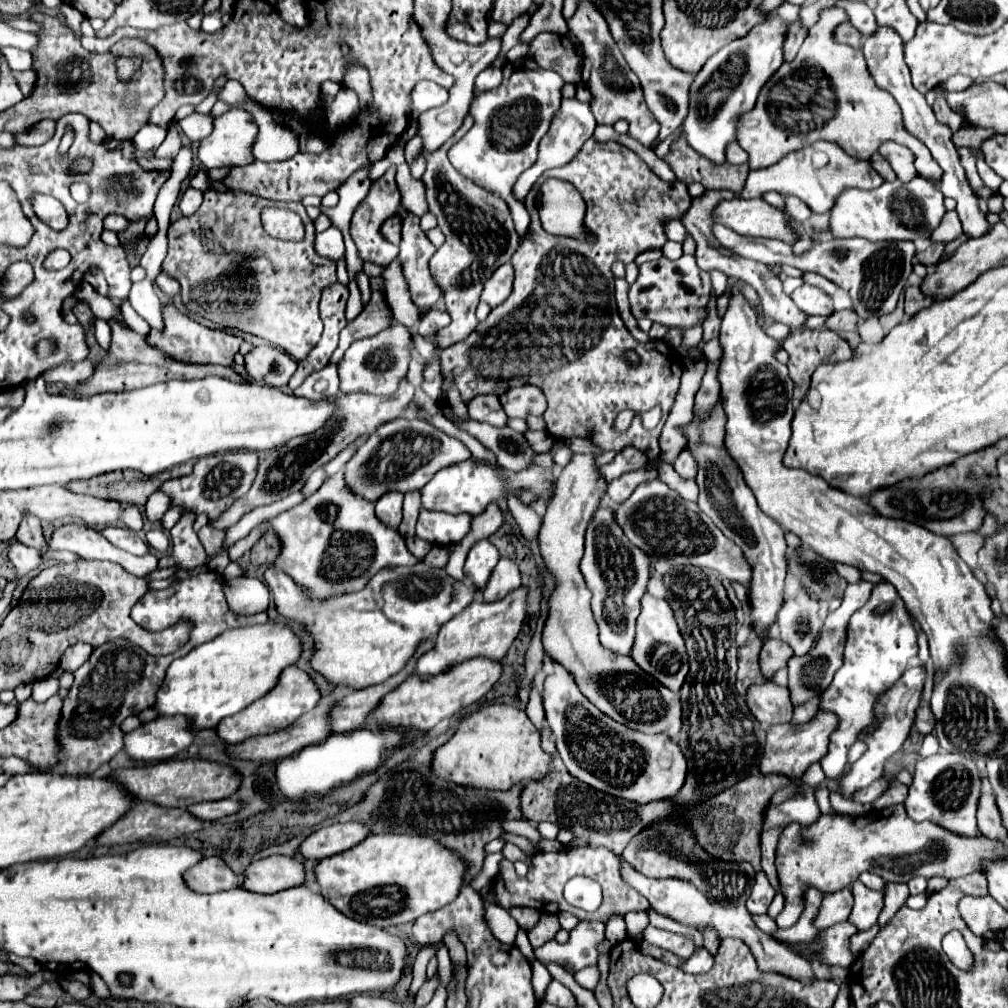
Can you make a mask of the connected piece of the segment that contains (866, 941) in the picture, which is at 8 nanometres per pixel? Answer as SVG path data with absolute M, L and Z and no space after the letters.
M879 924L871 926L871 930L865 930L865 932L861 932L861 934L851 936L849 946L851 946L851 952L855 954L855 958L857 958L859 954L863 954L863 950L867 950L867 946L869 946L871 940L877 936L877 932L879 932Z

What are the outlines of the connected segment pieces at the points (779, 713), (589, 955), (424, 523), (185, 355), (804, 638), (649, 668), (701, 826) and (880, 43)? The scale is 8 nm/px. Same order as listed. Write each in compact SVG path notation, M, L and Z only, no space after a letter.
M765 682L763 686L751 686L745 694L745 702L751 714L761 724L785 724L791 720L793 704L789 700L789 690L777 686L775 682Z
M579 922L569 932L569 940L559 944L551 940L535 950L535 956L541 964L559 964L561 968L571 968L573 972L593 966L597 962L597 946L603 940L603 924L601 922Z
M421 510L415 534L431 544L451 546L461 542L471 530L471 514L445 514L433 510Z
M169 300L163 306L163 330L155 330L151 328L151 332L147 334L147 344L159 348L165 356L177 360L177 362L185 362L185 364L221 364L221 366L231 366L235 354L239 352L239 346L243 342L243 338L227 334L223 330L213 330L207 326L197 324L195 320L187 318L185 314L181 314L175 308L175 302Z
M801 592L799 596L785 600L783 608L779 610L777 624L779 638L793 648L795 656L803 656L811 650L821 628L819 604L809 600L807 592Z
M645 592L643 598L641 598L641 614L637 618L635 646L631 648L629 656L635 660L635 664L641 670L645 670L653 678L657 678L663 686L667 686L673 692L679 692L681 684L685 682L689 664L687 664L685 642L683 642L683 638L679 634L677 622L673 618L673 610L671 610L671 606L665 600L655 598L649 592Z
M751 774L745 780L737 782L735 786L713 796L709 802L693 808L693 814L689 814L689 818L691 818L691 824L697 832L699 844L721 860L749 862L749 864L753 864L755 870L761 870L759 830L761 830L763 810L769 804L771 796L777 790L785 788L787 784L789 784L789 778L785 778L781 774L773 774L773 776Z
M877 28L877 32L873 36L869 36L865 40L865 46L863 46L863 54L865 54L865 62L867 62L867 68L875 80L875 84L883 90L887 90L895 100L897 104L901 106L903 110L903 122L905 122L905 128L915 136L919 138L927 148L929 152L933 154L935 162L943 168L943 178L941 178L941 192L945 196L951 196L957 200L957 214L961 218L961 224L963 224L963 232L967 238L979 238L981 234L987 234L987 230L991 230L991 224L987 222L985 218L985 212L979 210L979 202L977 202L977 196L973 194L971 186L969 186L969 180L965 176L965 170L961 166L961 160L959 160L959 154L957 154L957 148L951 140L953 132L939 124L931 106L925 102L925 96L915 90L915 86L911 84L911 74L909 74L909 68L907 64L903 62L903 40L899 38L899 34L891 28Z

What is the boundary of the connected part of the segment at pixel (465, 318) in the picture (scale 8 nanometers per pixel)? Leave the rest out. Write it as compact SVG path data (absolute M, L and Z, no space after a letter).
M468 114L459 130L437 152L427 156L427 170L423 174L423 182L427 186L429 212L435 214L437 226L445 234L445 244L431 258L431 274L441 286L445 310L451 314L451 324L439 330L439 334L435 336L435 342L443 348L467 338L471 330L475 330L475 326L479 324L475 310L483 284L501 264L509 262L515 250L519 248L519 236L513 228L507 202L503 202L499 194L491 194L489 190L483 190L469 178L461 176L447 158L447 150L463 138L473 126L473 122L473 117Z

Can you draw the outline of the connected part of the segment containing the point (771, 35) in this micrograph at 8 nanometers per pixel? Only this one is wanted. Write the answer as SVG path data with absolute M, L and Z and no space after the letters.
M785 2L777 10L769 12L765 22L753 26L749 34L729 42L707 60L689 92L689 116L683 122L689 146L717 164L725 160L725 146L735 140L735 124L739 116L755 106L761 86L783 64L785 32L789 30L791 22L797 20L797 16L799 6Z

